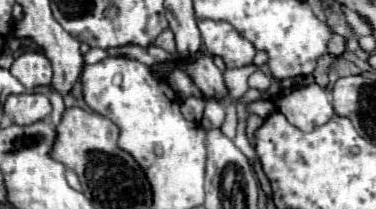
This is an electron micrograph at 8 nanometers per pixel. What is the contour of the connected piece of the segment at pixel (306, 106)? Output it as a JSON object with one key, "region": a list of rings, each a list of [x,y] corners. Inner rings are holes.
{"region":[[[319,85],[295,89],[289,95],[281,97],[275,105],[277,111],[281,111],[287,121],[299,129],[315,129],[335,115],[329,93]]]}

